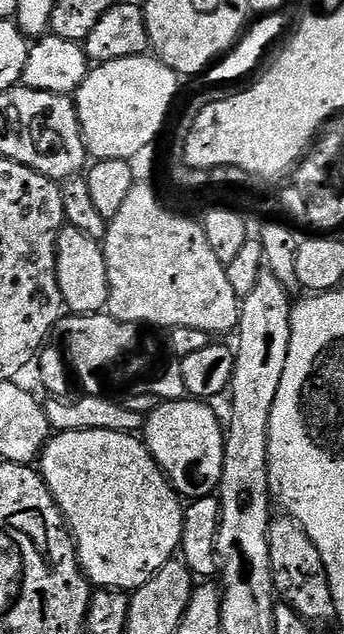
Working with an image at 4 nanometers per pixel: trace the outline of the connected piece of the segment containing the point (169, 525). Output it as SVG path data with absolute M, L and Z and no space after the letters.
M81 430L52 435L37 461L38 471L53 494L75 541L79 566L95 588L117 588L121 592L145 586L161 566L180 551L183 542L184 501L167 480L138 435L113 430Z

